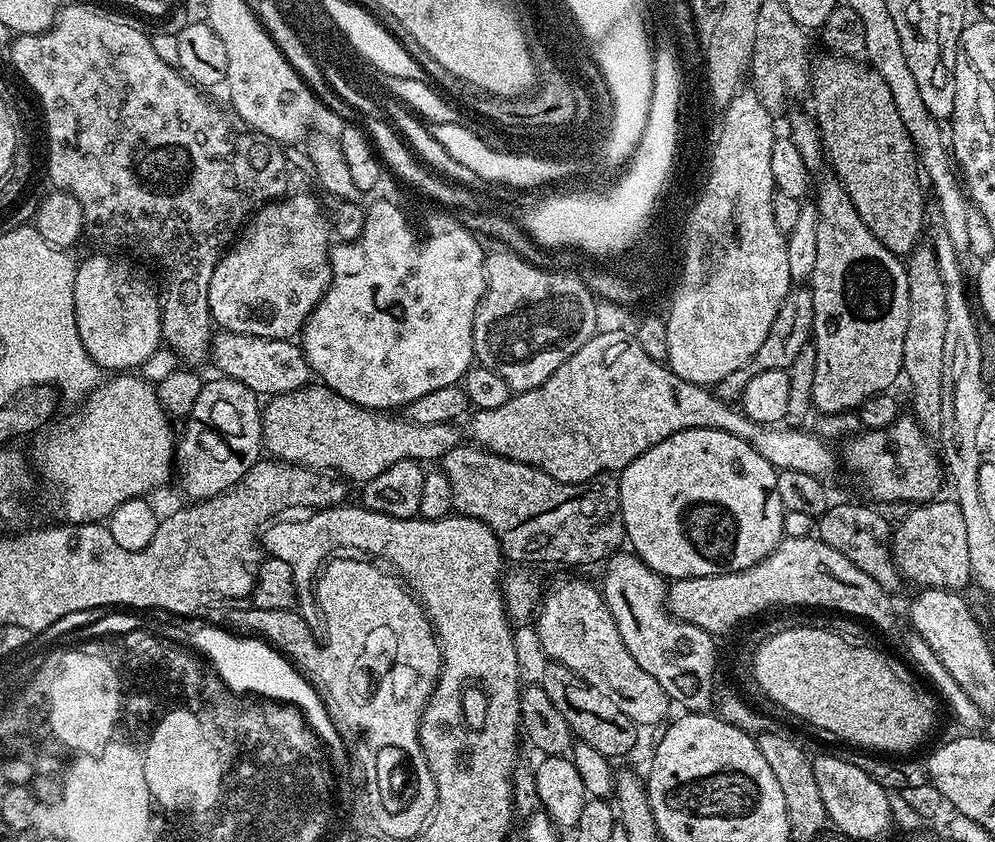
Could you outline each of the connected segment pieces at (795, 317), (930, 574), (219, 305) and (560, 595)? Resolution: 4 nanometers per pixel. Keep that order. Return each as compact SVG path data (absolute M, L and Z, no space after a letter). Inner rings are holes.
M794 286L786 294L782 306L778 310L778 318L774 318L774 326L770 326L770 334L766 334L762 346L758 346L758 354L744 368L734 370L734 374L726 374L716 385L714 391L720 399L727 402L739 401L744 393L746 382L754 378L754 374L762 374L762 370L785 370L798 358L798 350L810 343L812 338L812 323L814 322L814 298L811 287Z
M937 498L931 502L921 503L913 507L900 520L900 525L895 525L890 536L890 559L896 565L896 571L905 581L917 580L917 585L926 588L951 588L964 590L967 584L973 583L970 574L970 557L968 543L966 543L966 525L962 519L962 510L958 510L955 499Z
M300 192L297 196L293 194L285 195L283 198L277 198L261 207L243 225L242 231L232 241L230 247L220 257L218 266L214 266L214 278L210 278L210 294L208 295L208 305L210 306L210 314L212 315L213 325L217 329L225 332L237 332L238 334L250 334L251 336L261 336L262 338L270 338L271 340L292 340L299 337L304 323L308 320L308 315L314 310L314 306L318 306L318 302L323 298L324 291L330 286L332 281L332 262L330 259L330 243L328 244L328 236L330 238L330 220L324 217L324 212L320 209L320 204L308 192Z
M556 580L549 588L547 585L542 592L535 624L540 648L548 655L547 659L574 670L593 692L614 702L633 724L656 724L667 714L670 701L666 690L662 690L662 686L634 662L630 650L626 650L614 614L610 614L604 593L597 585L595 588L584 580Z

